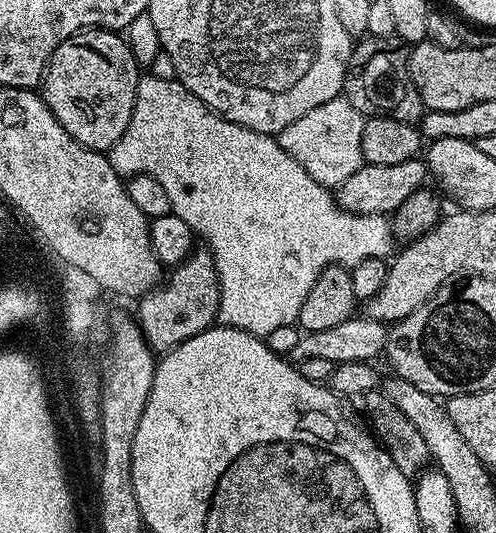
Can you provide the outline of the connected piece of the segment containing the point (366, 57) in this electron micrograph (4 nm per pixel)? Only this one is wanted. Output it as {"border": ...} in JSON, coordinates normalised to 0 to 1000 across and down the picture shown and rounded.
{"border":[[[736,71],[714,88],[696,133],[692,178],[738,221],[786,218],[839,235],[861,208],[825,144],[825,90],[798,71]]]}

